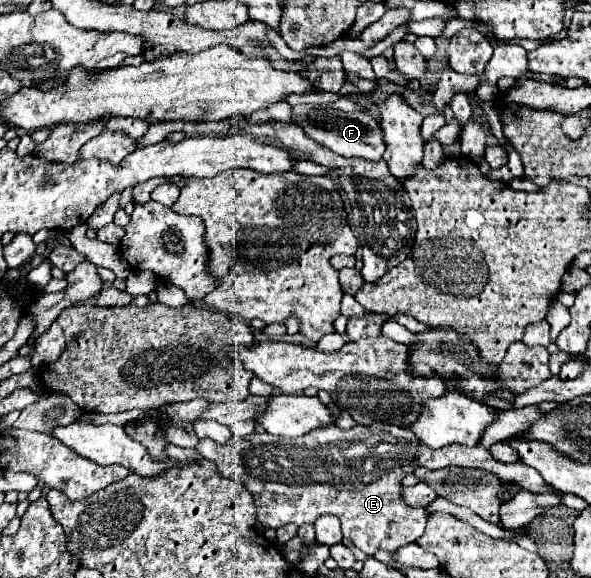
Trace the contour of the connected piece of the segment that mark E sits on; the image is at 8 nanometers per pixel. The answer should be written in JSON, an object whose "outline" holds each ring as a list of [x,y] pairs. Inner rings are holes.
{"outline":[[[386,423],[368,427],[356,425],[348,431],[328,425],[296,439],[268,433],[254,433],[246,439],[232,437],[224,445],[214,443],[212,439],[200,439],[196,453],[202,459],[212,461],[220,477],[244,483],[258,505],[256,519],[266,527],[278,529],[284,523],[314,523],[320,515],[330,513],[342,521],[344,537],[368,555],[374,555],[376,549],[392,553],[424,533],[428,511],[410,507],[402,499],[402,479],[416,467],[442,469],[456,465],[482,469],[496,475],[500,481],[516,481],[522,489],[532,493],[550,489],[536,469],[524,463],[506,465],[494,461],[482,445],[430,449],[410,429]]]}

